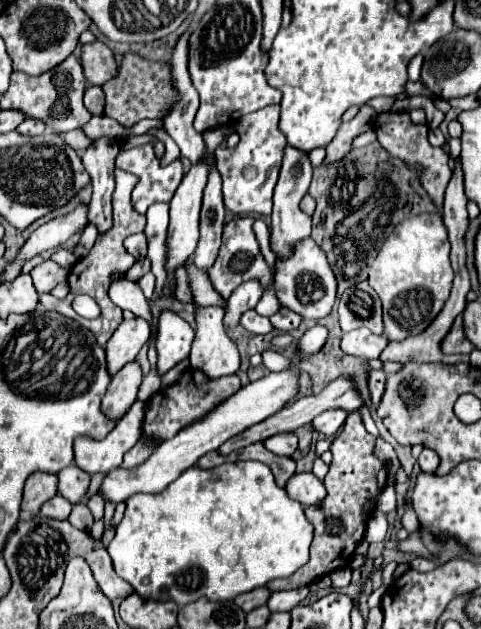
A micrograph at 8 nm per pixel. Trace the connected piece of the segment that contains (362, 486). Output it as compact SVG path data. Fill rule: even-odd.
M352 411L330 449L334 459L330 463L328 475L324 477L324 487L326 487L328 495L322 503L306 509L306 517L314 525L314 541L310 547L310 561L302 569L298 569L292 577L266 583L266 587L270 591L304 587L304 585L310 585L316 577L328 575L340 567L350 565L350 561L354 557L354 549L364 537L370 513L376 507L376 499L388 481L388 465L374 455L374 445L376 445L376 437L372 437L364 429L360 413Z

